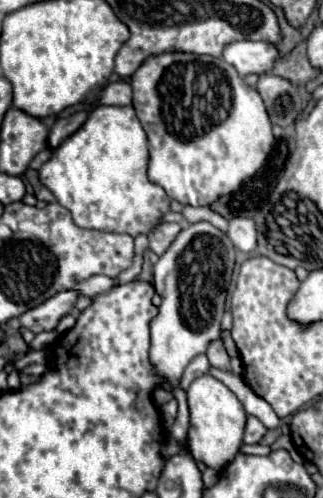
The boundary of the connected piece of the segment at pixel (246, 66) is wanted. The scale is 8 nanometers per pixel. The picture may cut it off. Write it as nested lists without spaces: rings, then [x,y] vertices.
[[[243,40],[243,42],[229,44],[223,50],[223,60],[233,64],[241,76],[265,74],[273,70],[275,62],[279,60],[279,50],[277,46],[263,40],[261,42]]]

